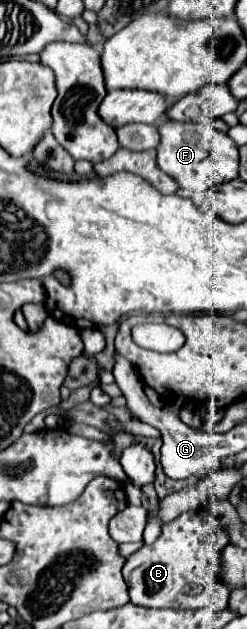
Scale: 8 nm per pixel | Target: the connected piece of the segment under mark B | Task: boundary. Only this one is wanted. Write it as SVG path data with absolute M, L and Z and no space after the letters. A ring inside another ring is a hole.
M199 507L181 513L177 519L163 525L155 543L127 557L123 577L129 585L131 603L153 609L227 609L231 589L219 581L219 553L227 543L227 533L207 509Z

